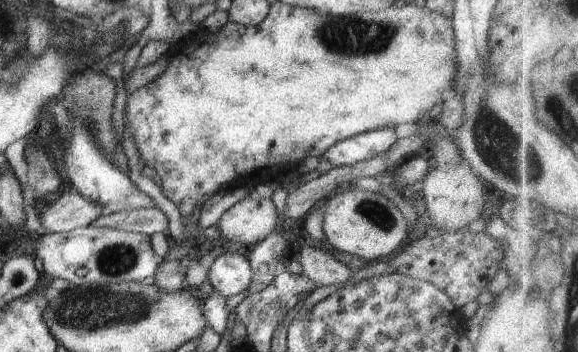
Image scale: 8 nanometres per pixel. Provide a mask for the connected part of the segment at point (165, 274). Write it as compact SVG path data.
M172 242L172 248L169 255L166 255L164 261L156 268L154 272L154 285L163 292L172 293L176 290L189 288L184 278L186 273L179 272L179 264L183 251L177 250Z

